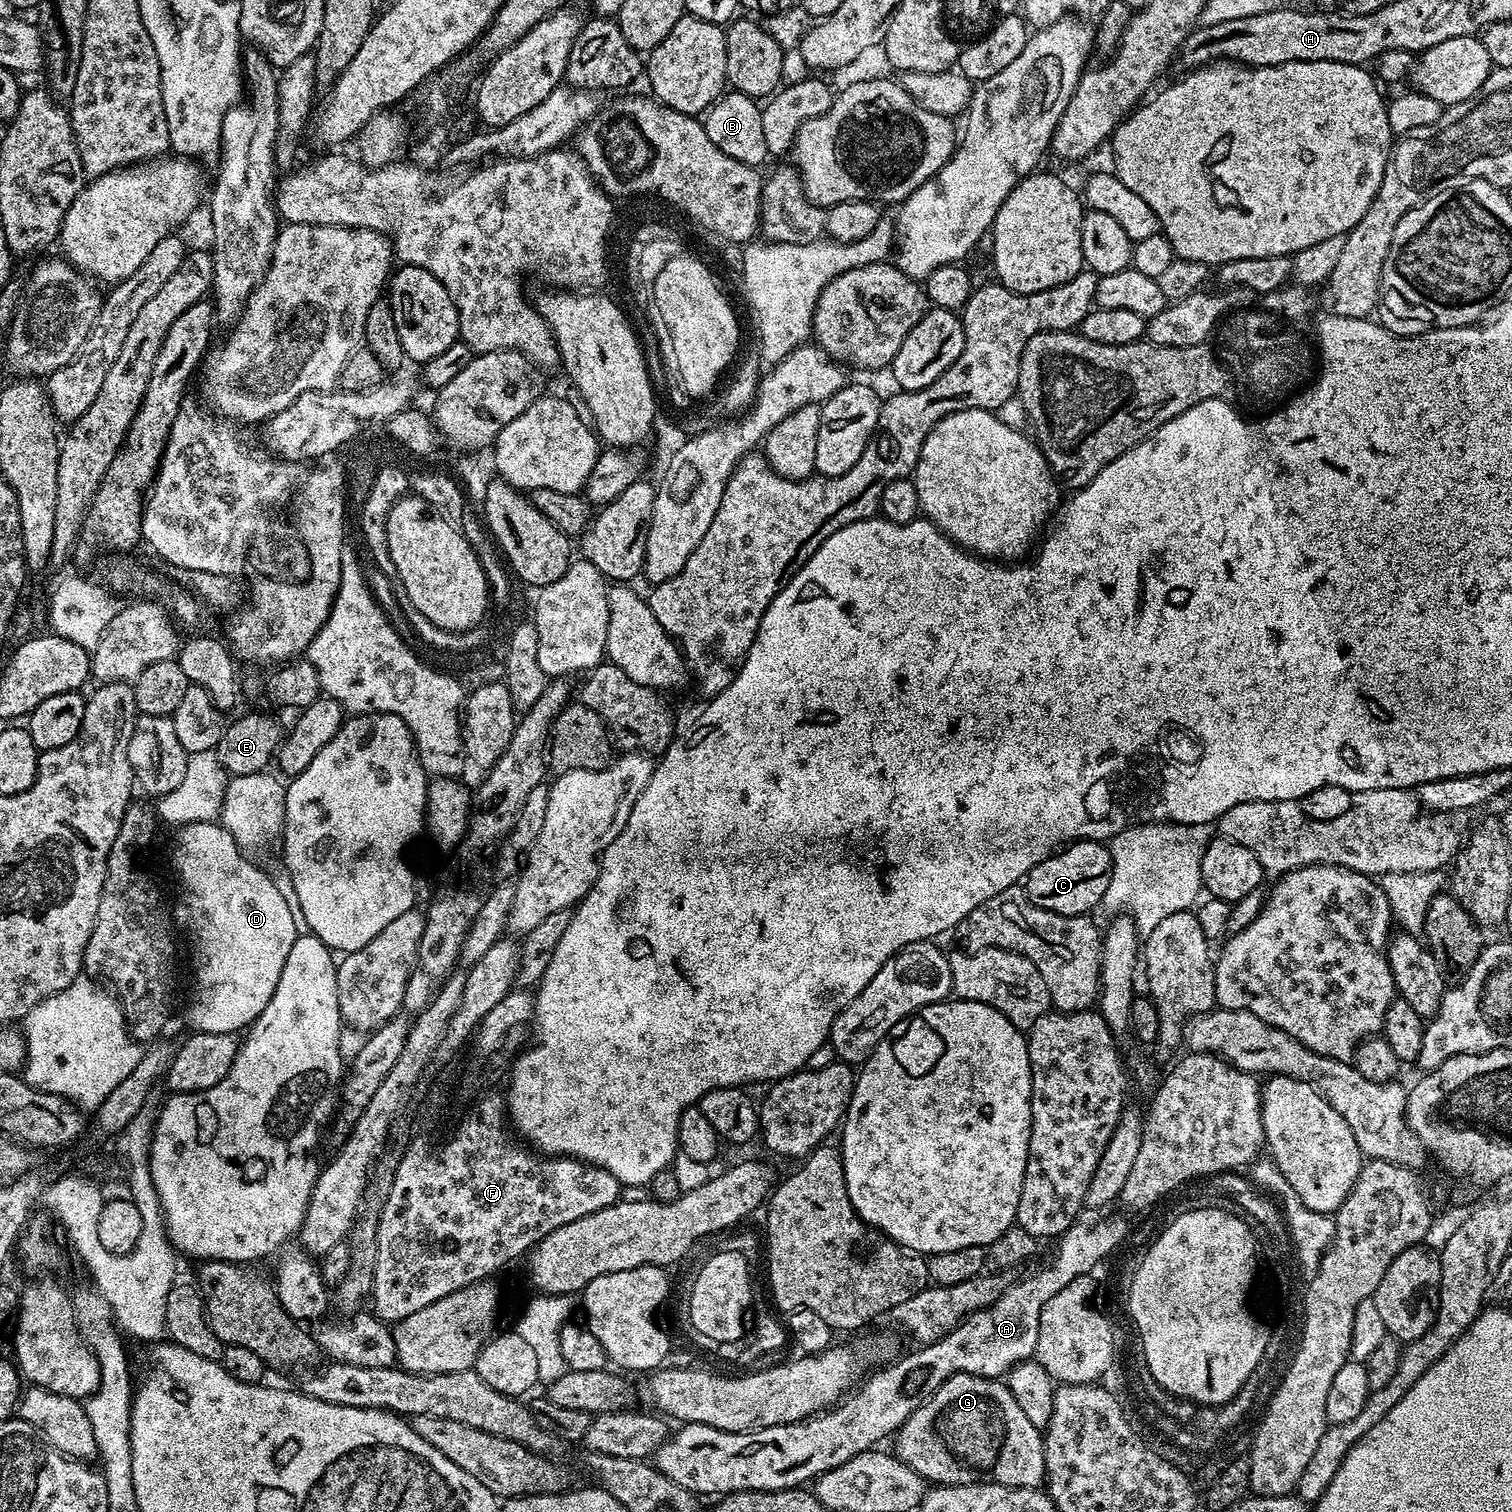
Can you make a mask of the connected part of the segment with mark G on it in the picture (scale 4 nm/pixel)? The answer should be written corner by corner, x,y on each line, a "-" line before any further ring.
954,1374
895,1433
894,1454
923,1480
936,1486
987,1482
1007,1488
1040,1488
1045,1483
1044,1437
1041,1429
1026,1419
1022,1406
1010,1394
1003,1379
990,1376

